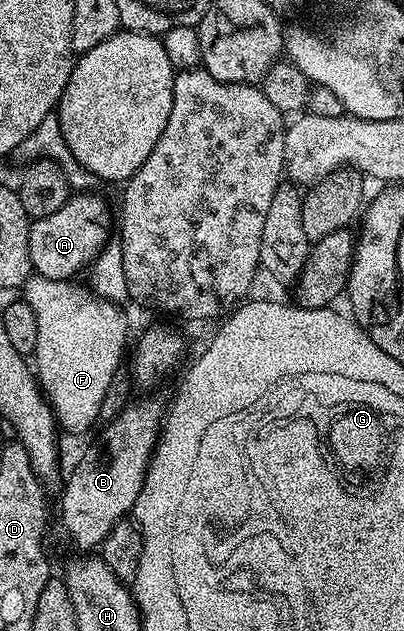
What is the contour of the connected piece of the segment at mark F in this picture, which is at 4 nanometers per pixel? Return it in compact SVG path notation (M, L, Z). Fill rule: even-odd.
M34 274L23 288L23 298L26 303L31 305L31 309L35 309L35 321L39 321L39 345L35 345L35 375L39 380L39 386L47 398L49 405L53 410L53 414L59 424L62 432L70 431L73 435L81 435L84 431L89 431L95 427L97 418L100 413L100 406L103 403L103 397L107 397L107 389L111 384L112 378L115 377L116 371L122 366L121 350L125 347L125 319L121 316L121 307L116 302L110 302L105 298L100 298L92 290L83 288L77 284L77 281L67 279L52 279L51 277L43 277Z

